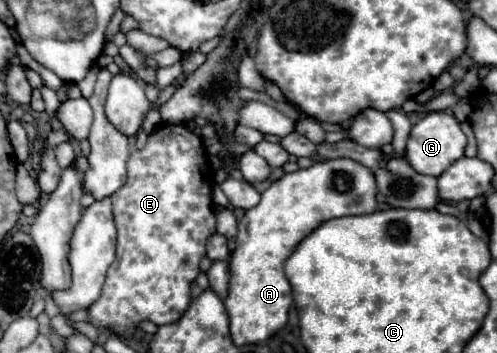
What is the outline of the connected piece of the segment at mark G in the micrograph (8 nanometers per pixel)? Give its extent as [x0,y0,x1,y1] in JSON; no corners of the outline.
[406,111,466,177]

